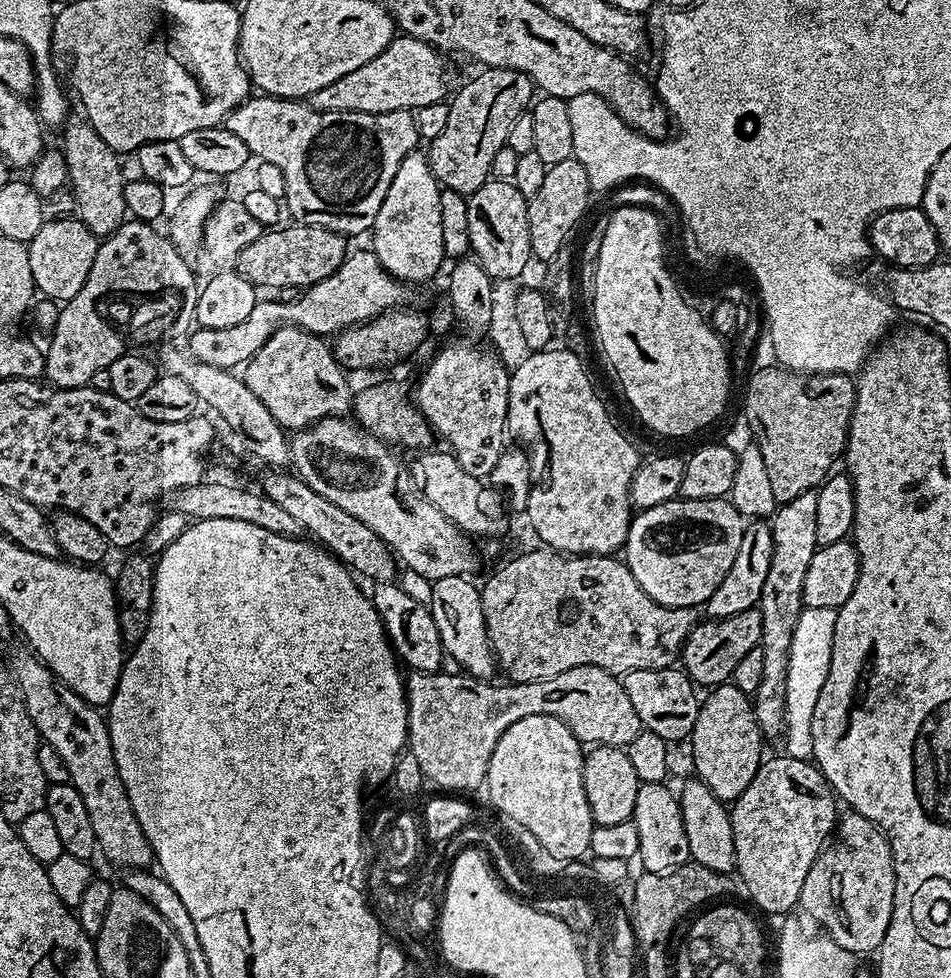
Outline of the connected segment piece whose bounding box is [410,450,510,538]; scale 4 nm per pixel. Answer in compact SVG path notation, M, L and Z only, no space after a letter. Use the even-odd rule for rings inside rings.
M420 450L412 460L410 479L421 496L425 496L450 522L457 524L469 537L500 536L508 528L510 509L501 489L474 474L466 474L451 451L428 452Z

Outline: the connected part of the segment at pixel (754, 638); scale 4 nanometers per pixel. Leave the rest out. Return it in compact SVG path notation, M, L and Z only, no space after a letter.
M755 607L743 611L742 614L731 615L730 618L705 621L697 623L688 635L687 642L681 648L680 664L694 684L702 688L713 688L727 683L743 655L759 647L762 618L759 609Z

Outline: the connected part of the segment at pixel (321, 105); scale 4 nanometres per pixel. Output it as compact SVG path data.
M407 34L397 35L388 43L386 50L378 54L378 58L370 58L366 66L350 70L350 74L338 78L338 82L322 86L322 90L307 97L306 103L319 112L362 114L386 114L394 110L412 112L441 103L449 95L448 64L444 61L444 56L445 53L441 49L416 37Z

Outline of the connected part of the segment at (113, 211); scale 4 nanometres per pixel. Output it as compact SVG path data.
M74 108L69 114L64 124L60 149L66 158L69 187L74 194L77 217L96 237L109 236L120 228L128 214L124 190L126 178L122 176L119 155L94 130L81 108Z

